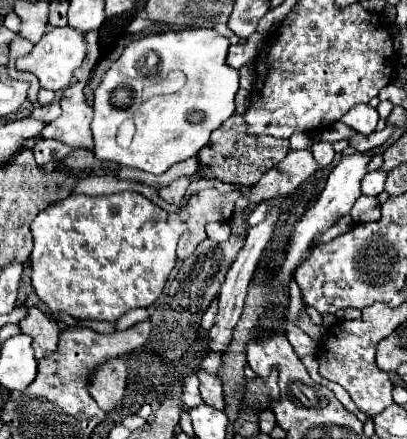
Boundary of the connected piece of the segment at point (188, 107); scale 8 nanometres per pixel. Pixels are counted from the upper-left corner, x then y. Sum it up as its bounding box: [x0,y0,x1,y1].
[90,29,238,175]

